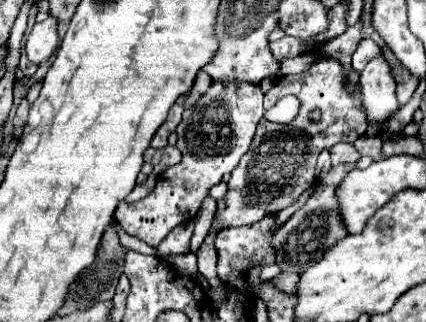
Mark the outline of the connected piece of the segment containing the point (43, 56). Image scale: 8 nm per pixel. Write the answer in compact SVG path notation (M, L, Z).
M48 17L42 23L36 23L26 39L26 55L34 65L44 63L58 45L58 23L54 17Z

